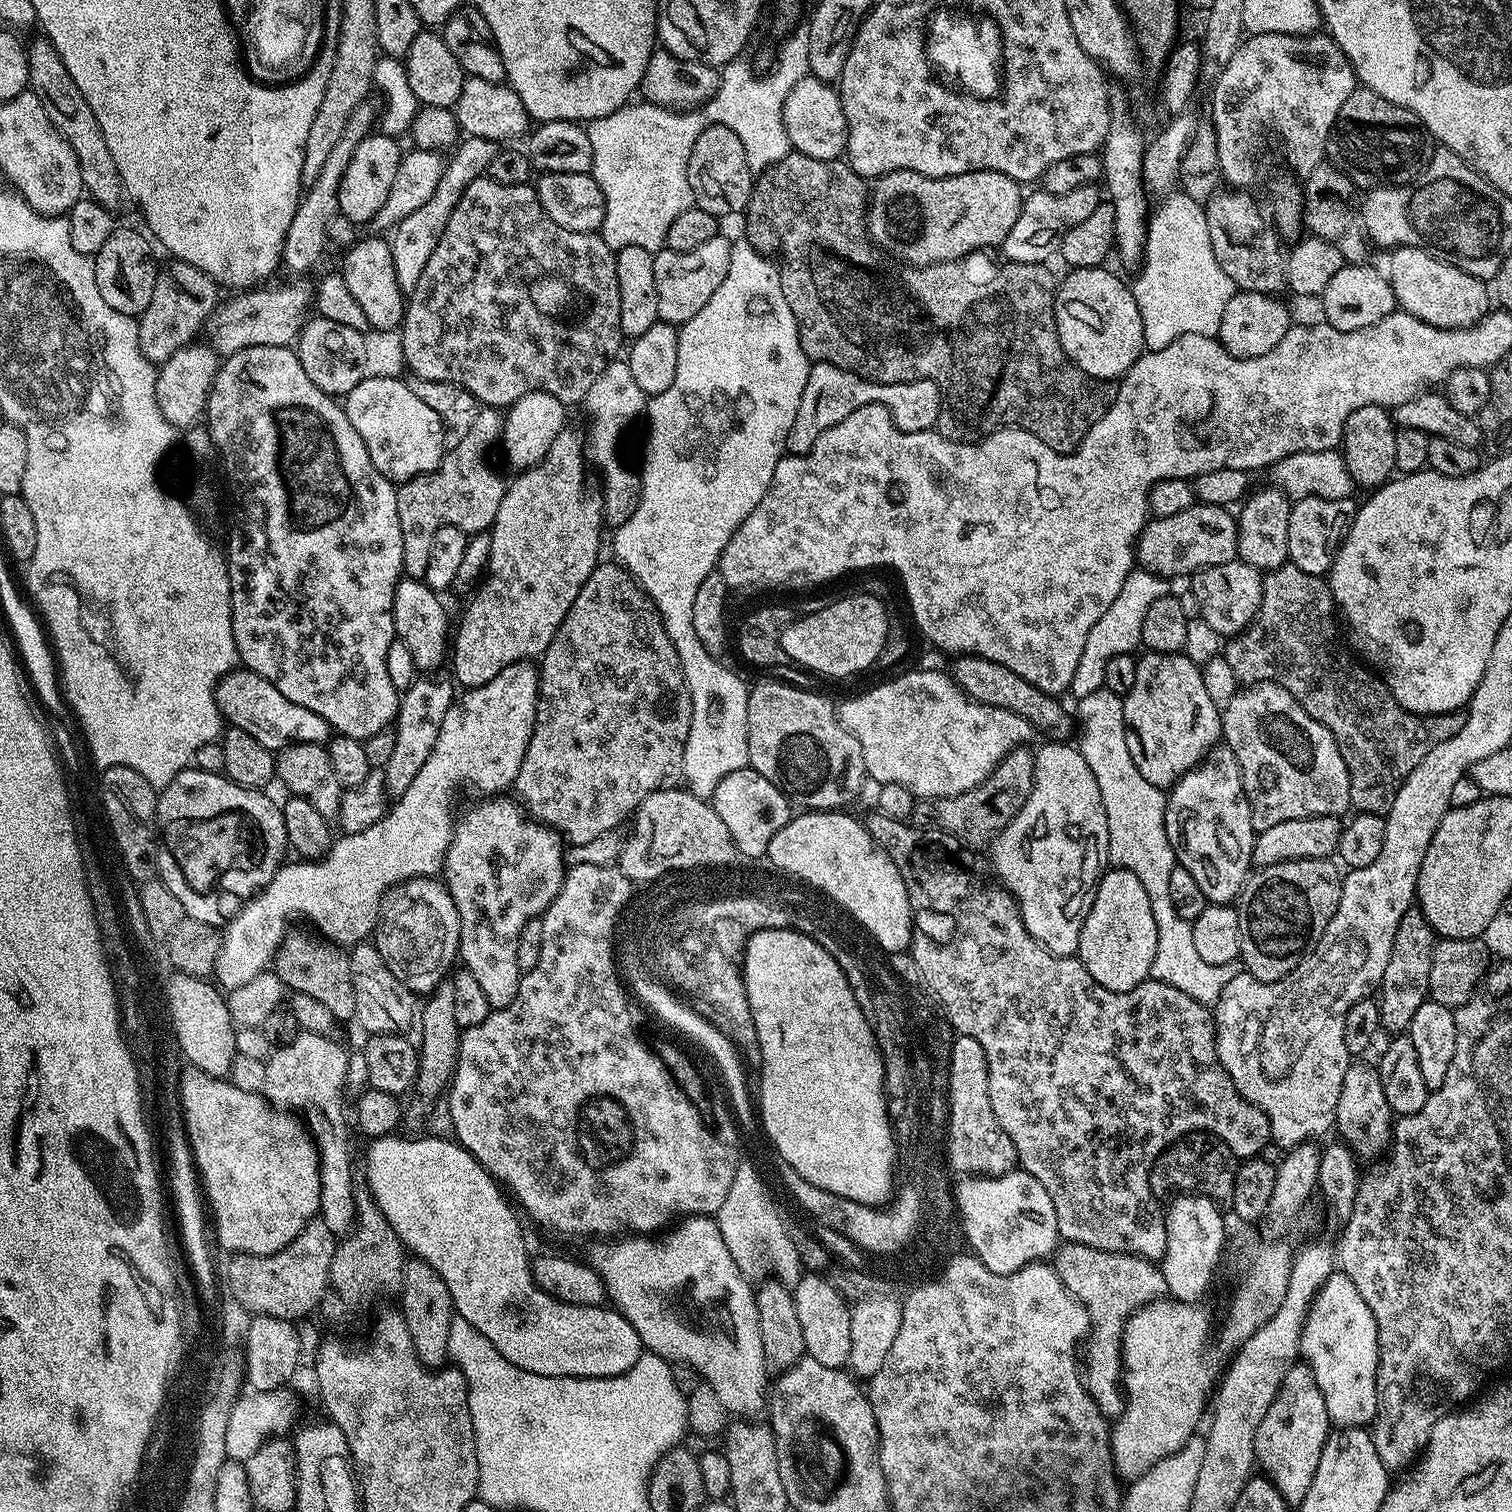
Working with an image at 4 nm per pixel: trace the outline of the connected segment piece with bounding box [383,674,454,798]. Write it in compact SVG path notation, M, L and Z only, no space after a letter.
M424 674L415 679L400 697L400 711L394 721L394 750L390 754L390 762L386 762L384 770L384 786L389 797L395 798L403 794L406 786L414 782L418 770L426 766L426 758L430 758L430 750L434 750L434 742L442 730L442 718L446 718L446 710L450 710L454 699L454 684L447 675Z

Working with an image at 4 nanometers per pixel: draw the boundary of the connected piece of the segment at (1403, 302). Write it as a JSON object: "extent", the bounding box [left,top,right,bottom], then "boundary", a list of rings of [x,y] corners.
{"extent":[1386,248,1490,328],"boundary":[[[1397,248],[1391,256],[1392,261],[1389,262],[1388,268],[1386,267],[1386,275],[1392,281],[1397,305],[1403,311],[1414,314],[1414,318],[1422,318],[1422,322],[1430,322],[1430,326],[1439,328],[1470,328],[1488,315],[1490,292],[1489,289],[1488,292],[1484,289],[1487,288],[1485,281],[1479,280],[1477,276],[1466,274],[1458,270],[1458,266],[1450,266],[1417,248]]]}

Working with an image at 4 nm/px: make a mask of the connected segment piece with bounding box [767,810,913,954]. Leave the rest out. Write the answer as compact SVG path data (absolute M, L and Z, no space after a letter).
M804 810L793 815L768 847L768 860L781 864L782 870L799 881L806 880L825 892L840 908L847 908L847 915L860 924L868 924L876 936L880 936L880 948L888 944L888 954L903 953L912 943L912 911L908 887L892 857L872 839L867 827L860 824L844 810Z

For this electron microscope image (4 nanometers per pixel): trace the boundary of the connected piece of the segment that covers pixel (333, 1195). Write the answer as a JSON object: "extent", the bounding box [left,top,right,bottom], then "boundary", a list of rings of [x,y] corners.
{"extent":[262,1031,356,1238],"boundary":[[[299,1031],[290,1043],[275,1047],[265,1060],[265,1085],[262,1094],[273,1107],[281,1110],[299,1112],[304,1110],[308,1116],[306,1127],[316,1141],[316,1151],[320,1153],[320,1211],[319,1219],[330,1226],[337,1238],[352,1231],[356,1222],[356,1190],[352,1184],[352,1164],[348,1161],[348,1128],[344,1125],[346,1116],[342,1102],[342,1090],[345,1091],[348,1076],[349,1051],[343,1046],[322,1035]]]}

